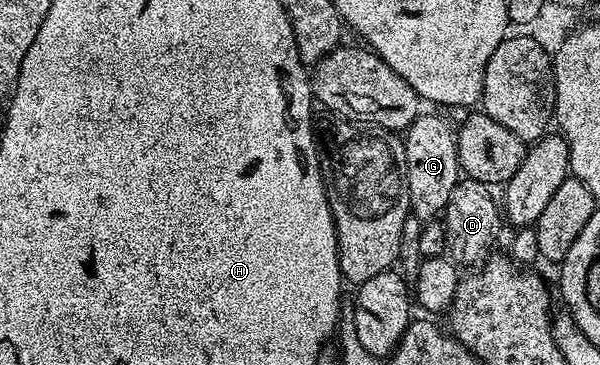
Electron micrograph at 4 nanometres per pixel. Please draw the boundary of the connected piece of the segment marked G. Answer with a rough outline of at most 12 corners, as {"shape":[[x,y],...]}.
{"shape":[[420,112],[403,137],[410,216],[436,220],[461,178],[457,133]]}

